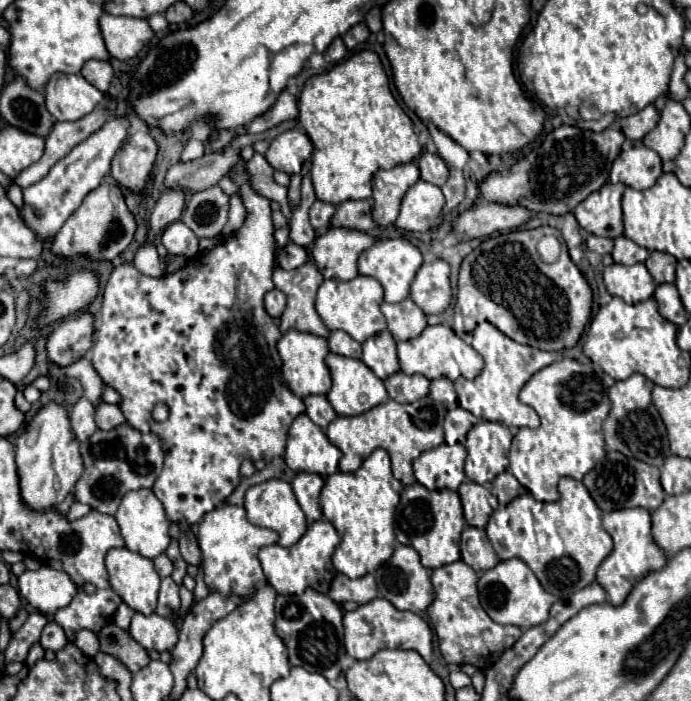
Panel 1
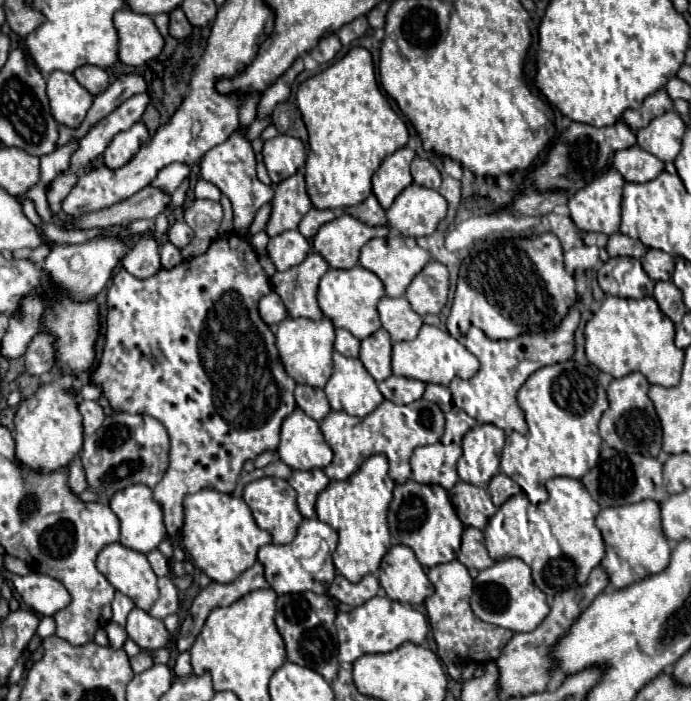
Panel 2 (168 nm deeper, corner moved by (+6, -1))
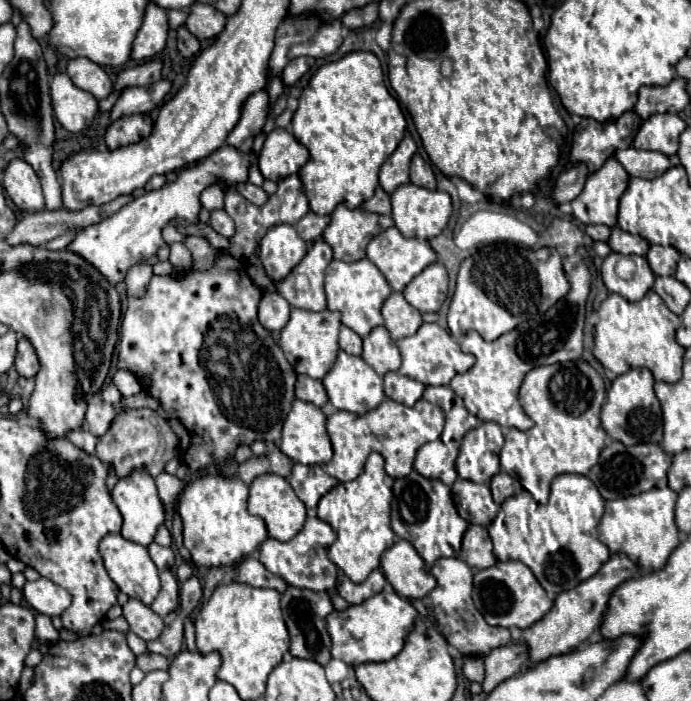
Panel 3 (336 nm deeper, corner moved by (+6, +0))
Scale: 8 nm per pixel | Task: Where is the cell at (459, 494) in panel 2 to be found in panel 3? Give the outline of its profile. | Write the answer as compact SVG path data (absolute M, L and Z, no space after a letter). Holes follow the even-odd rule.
M458 478L452 484L452 496L458 514L470 524L488 526L498 514L498 506L494 504L490 488L486 484Z

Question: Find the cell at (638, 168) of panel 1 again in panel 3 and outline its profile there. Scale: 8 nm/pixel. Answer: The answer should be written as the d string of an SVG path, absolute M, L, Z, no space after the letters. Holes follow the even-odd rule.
M626 148L616 152L616 160L626 168L630 176L638 178L658 178L662 172L670 168L670 160L662 152L650 152L650 150L638 150L638 148Z

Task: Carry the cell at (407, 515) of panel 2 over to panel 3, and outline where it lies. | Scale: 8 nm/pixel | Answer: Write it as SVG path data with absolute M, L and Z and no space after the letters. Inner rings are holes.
M412 470L408 476L394 480L392 492L392 530L398 538L408 540L426 564L432 564L444 556L458 554L468 522L458 516L456 506L452 502L450 486L438 480L424 478L416 470Z

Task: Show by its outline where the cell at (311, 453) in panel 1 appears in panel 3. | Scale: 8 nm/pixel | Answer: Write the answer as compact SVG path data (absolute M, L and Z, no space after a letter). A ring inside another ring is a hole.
M294 400L284 422L280 450L294 462L312 466L326 464L332 458L332 444L326 432L326 416L322 408Z

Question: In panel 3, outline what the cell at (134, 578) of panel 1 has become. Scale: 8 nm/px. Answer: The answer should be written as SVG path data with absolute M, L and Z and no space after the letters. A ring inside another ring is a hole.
M108 534L100 542L100 554L104 558L104 566L110 574L110 578L116 582L116 586L128 594L130 598L138 598L146 606L154 602L154 598L160 592L160 578L158 578L158 568L154 566L146 546L140 546L136 542L130 542L122 538L122 534Z

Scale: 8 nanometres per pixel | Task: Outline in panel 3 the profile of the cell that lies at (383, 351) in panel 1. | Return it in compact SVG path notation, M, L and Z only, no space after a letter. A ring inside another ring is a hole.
M376 326L364 338L364 352L362 358L368 366L372 366L380 376L386 372L394 372L400 368L400 352L394 340L390 338L384 326Z

